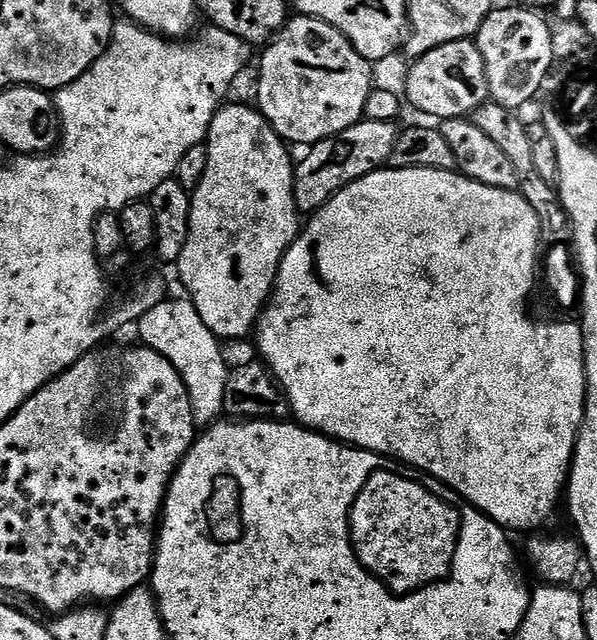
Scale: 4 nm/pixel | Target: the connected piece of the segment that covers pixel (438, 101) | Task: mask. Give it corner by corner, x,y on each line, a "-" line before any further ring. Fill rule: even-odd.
462,39
461,41
449,41
449,45
437,45
437,49
429,49
429,53
425,53
421,56
421,58
414,60
414,62
412,62
410,66
411,72
409,72
407,75
407,95
405,91
406,102
410,104
410,106
412,103
412,105
415,106
421,114
432,115
432,117
435,118
432,120
442,121
444,119
462,119
464,117
470,117
479,106
481,106
483,103
486,103
486,101
488,101
489,99
490,85
486,77
485,61
482,59
482,55
478,51
477,43
475,41
472,41
471,39

